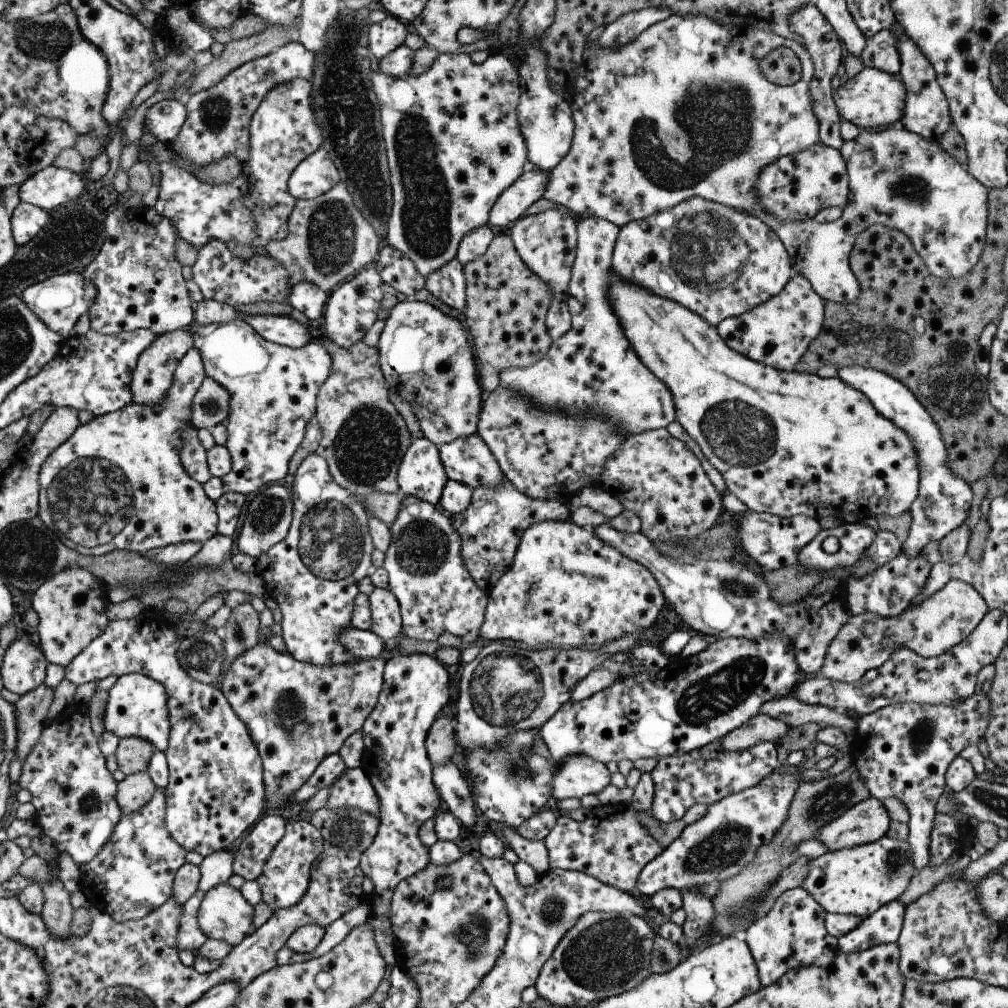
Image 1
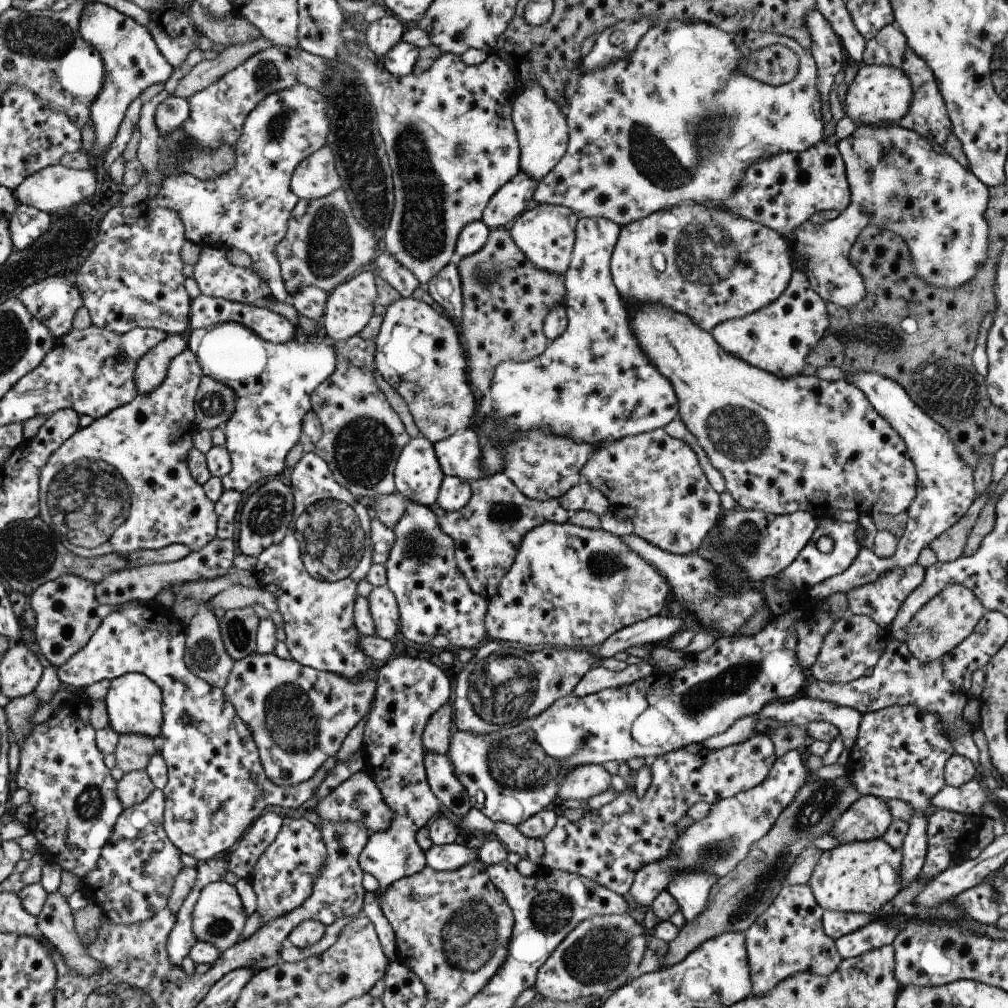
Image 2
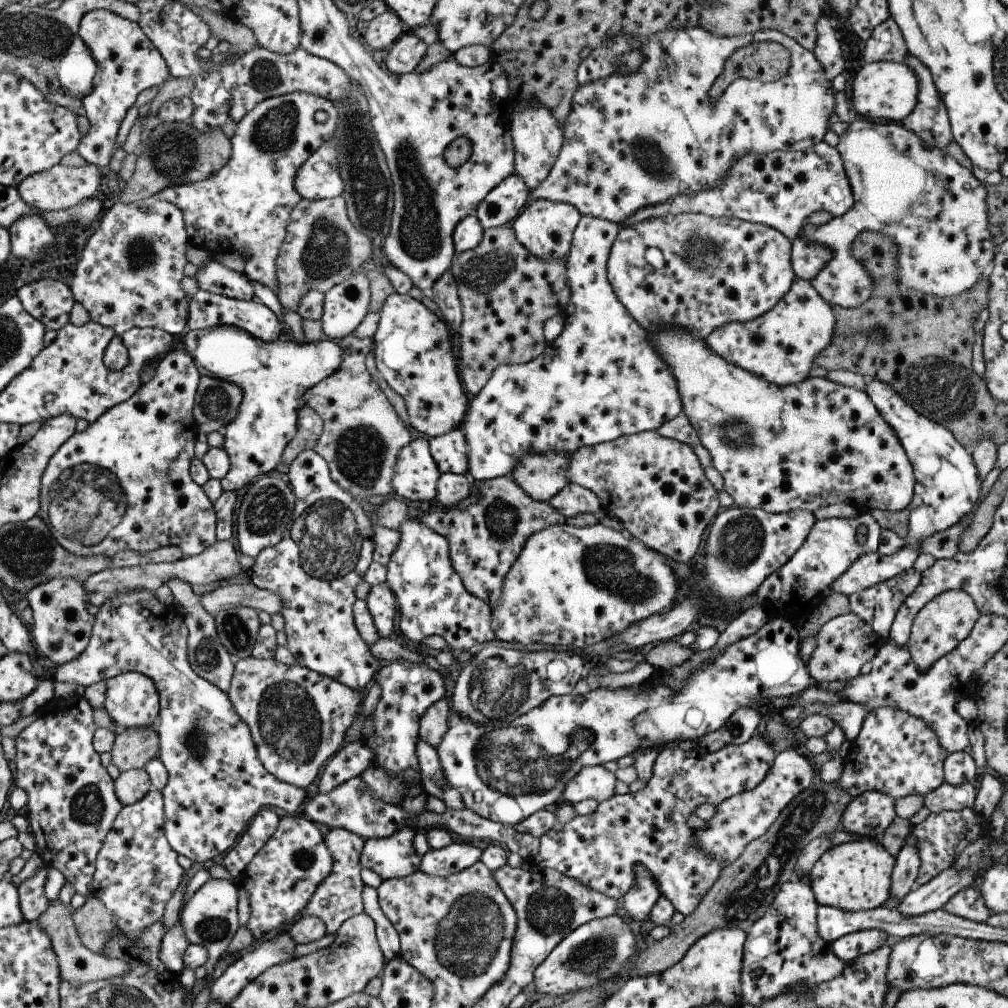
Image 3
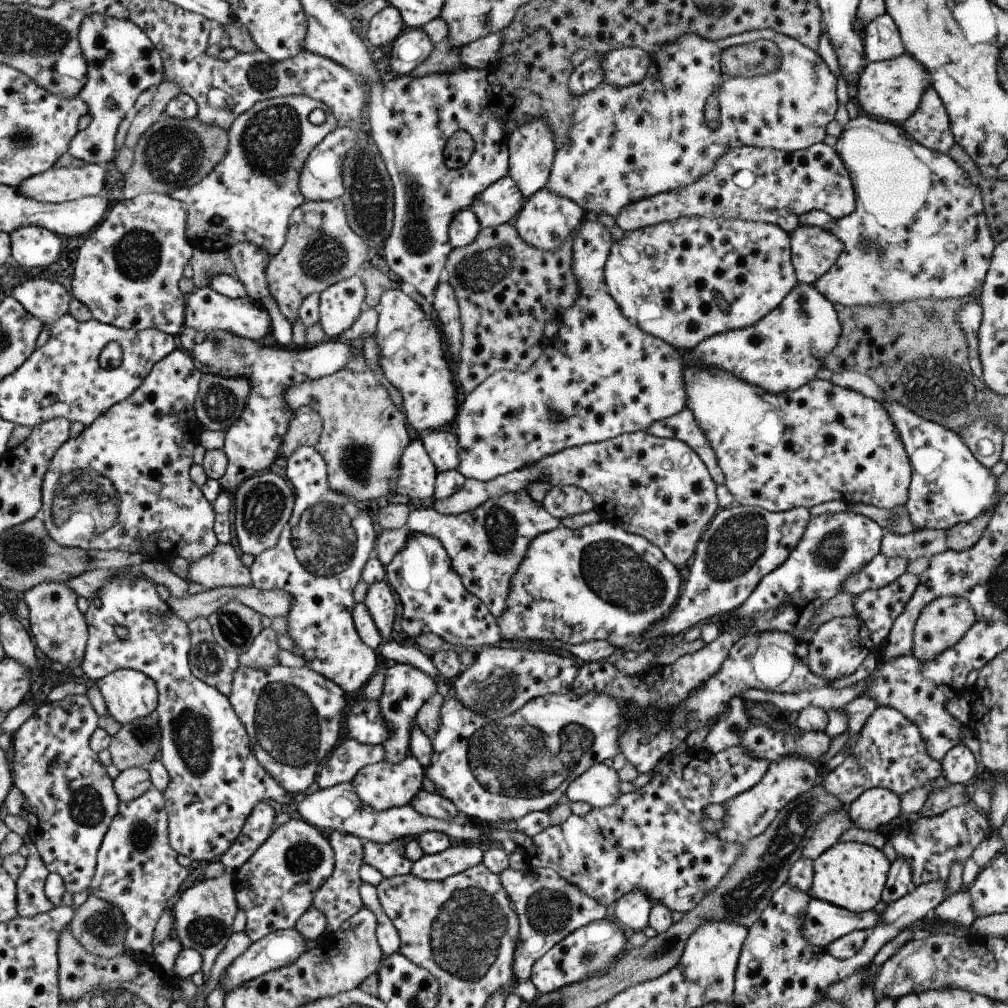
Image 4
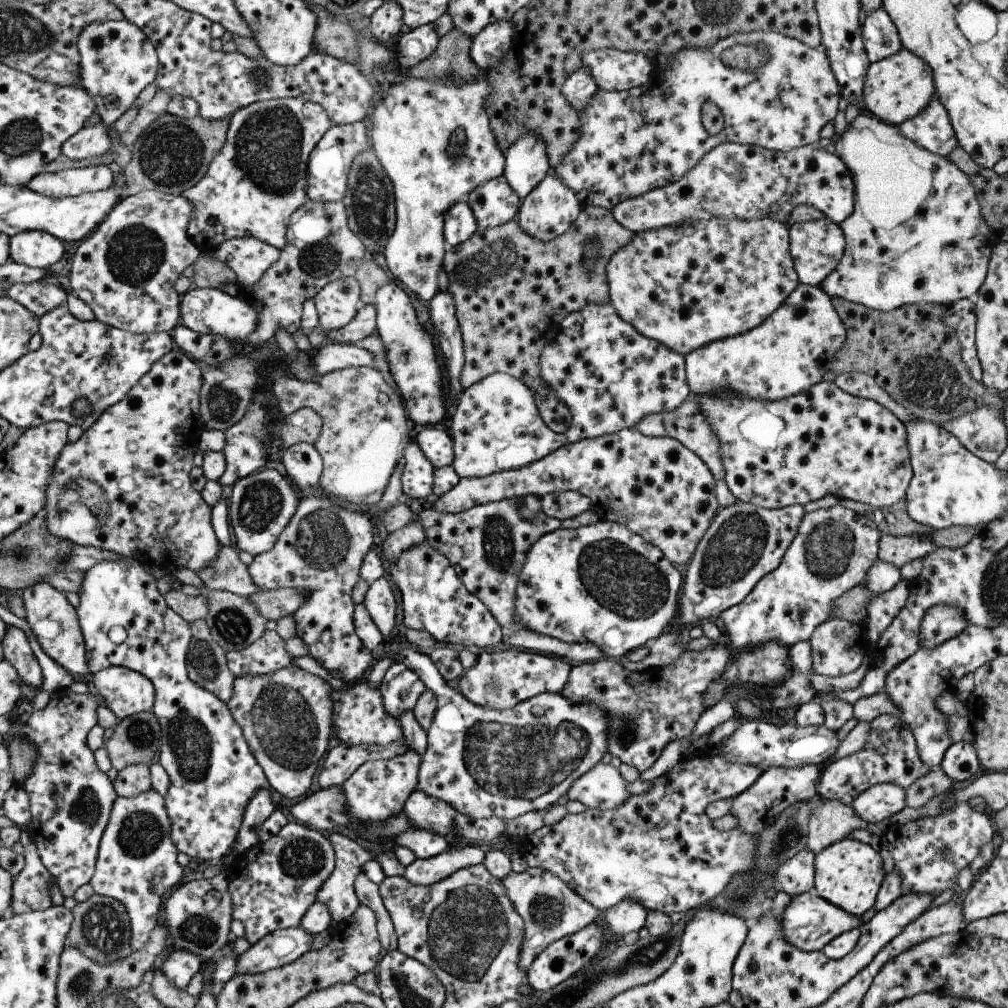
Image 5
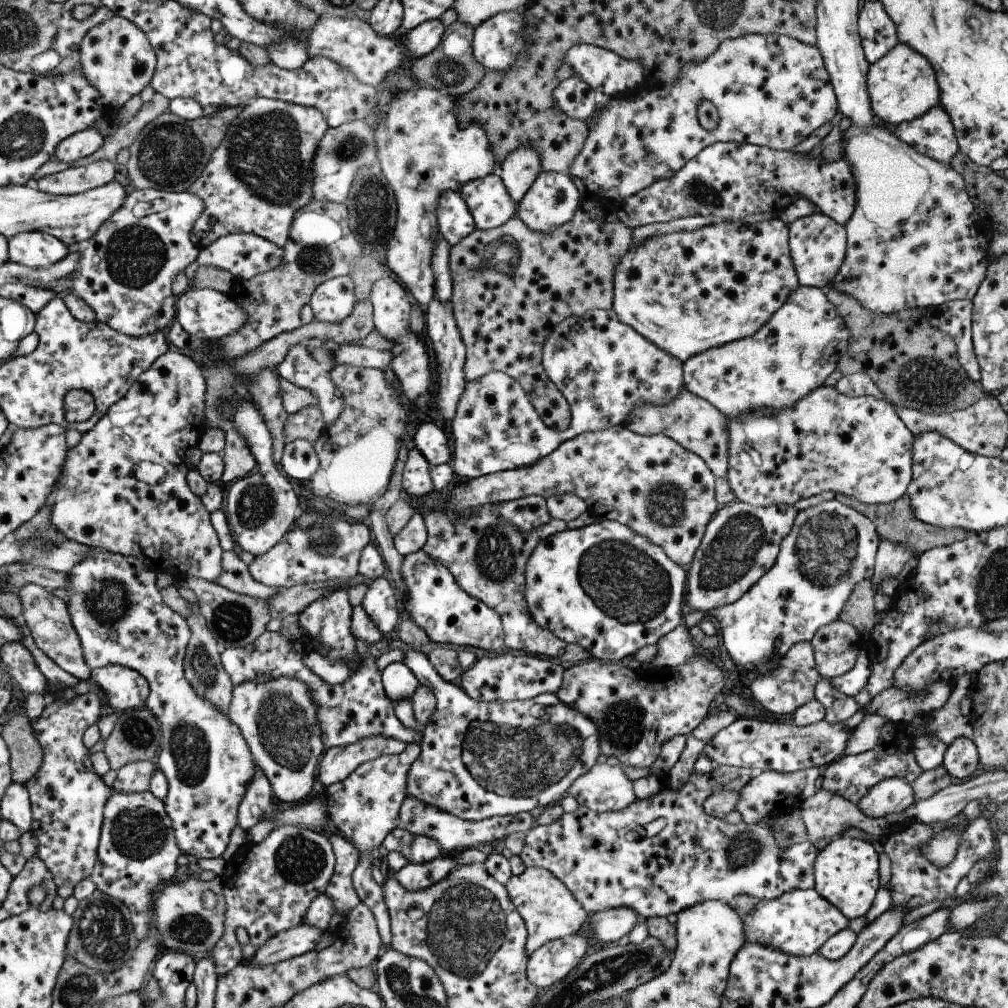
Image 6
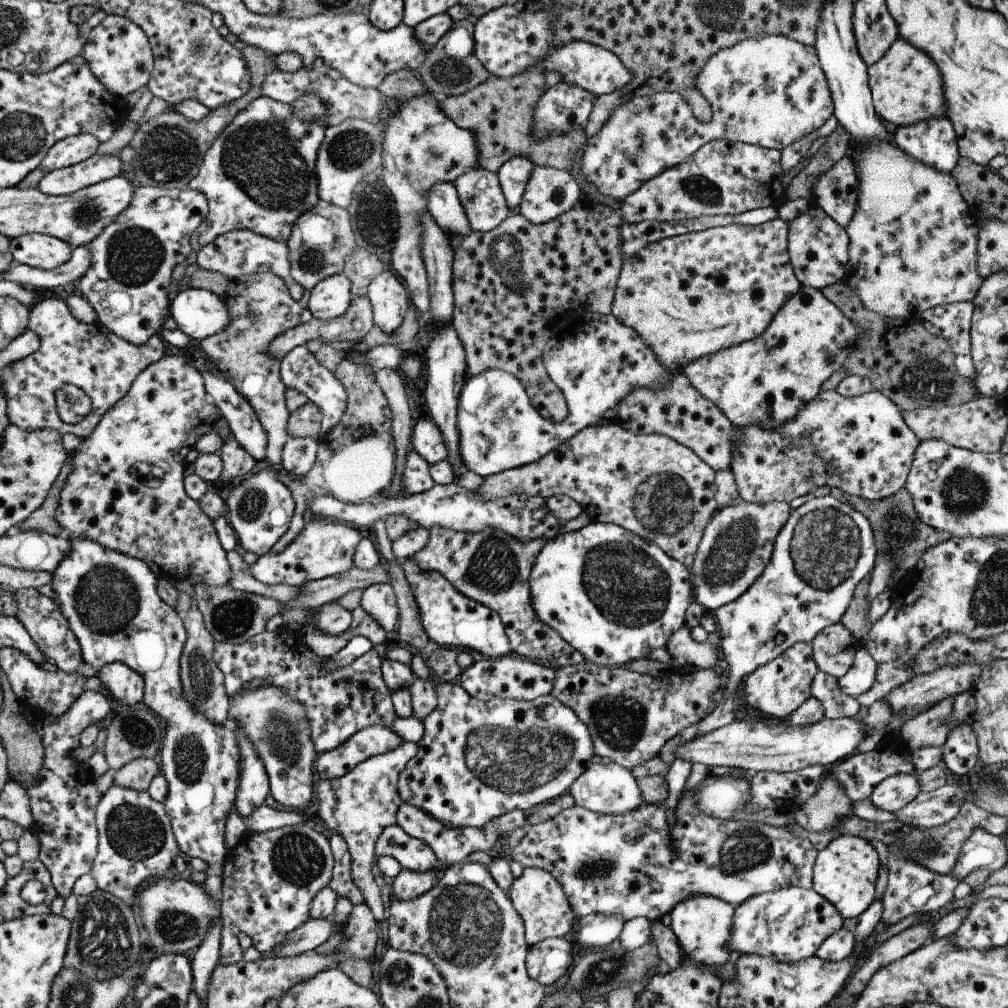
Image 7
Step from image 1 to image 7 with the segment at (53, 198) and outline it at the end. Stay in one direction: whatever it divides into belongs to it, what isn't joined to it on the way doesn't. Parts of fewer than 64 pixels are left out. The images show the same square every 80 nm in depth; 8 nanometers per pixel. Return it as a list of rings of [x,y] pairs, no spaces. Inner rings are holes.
[[[93,154],[77,164],[55,169],[41,177],[38,188],[46,195],[68,195],[119,174],[117,156]]]

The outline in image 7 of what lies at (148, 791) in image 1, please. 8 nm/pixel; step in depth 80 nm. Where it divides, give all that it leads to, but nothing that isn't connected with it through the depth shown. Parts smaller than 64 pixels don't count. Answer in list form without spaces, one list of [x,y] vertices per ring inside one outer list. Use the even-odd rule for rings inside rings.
[[[139,757],[124,764],[114,773],[113,785],[131,789],[134,791],[145,791],[150,780],[159,773],[158,763],[155,759],[144,759]]]

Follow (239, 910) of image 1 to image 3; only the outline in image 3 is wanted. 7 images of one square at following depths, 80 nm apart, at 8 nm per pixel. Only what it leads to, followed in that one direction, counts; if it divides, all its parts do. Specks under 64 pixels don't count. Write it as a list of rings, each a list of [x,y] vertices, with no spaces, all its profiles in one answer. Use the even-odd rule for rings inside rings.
[[[209,879],[193,896],[180,908],[179,922],[181,923],[185,938],[191,945],[201,945],[207,951],[208,959],[204,964],[206,968],[205,980],[211,984],[210,977],[216,960],[225,952],[229,941],[233,938],[237,925],[237,886],[235,882],[224,879]]]

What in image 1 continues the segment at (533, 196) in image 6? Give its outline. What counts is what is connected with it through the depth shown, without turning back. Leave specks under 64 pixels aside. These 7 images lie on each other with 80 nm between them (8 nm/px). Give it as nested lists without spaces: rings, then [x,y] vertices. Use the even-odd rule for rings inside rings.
[[[548,209],[536,215],[519,217],[506,231],[517,256],[548,286],[552,294],[544,323],[547,334],[555,340],[563,336],[570,327],[570,314],[565,304],[569,298],[567,287],[576,249],[576,222],[561,210]]]

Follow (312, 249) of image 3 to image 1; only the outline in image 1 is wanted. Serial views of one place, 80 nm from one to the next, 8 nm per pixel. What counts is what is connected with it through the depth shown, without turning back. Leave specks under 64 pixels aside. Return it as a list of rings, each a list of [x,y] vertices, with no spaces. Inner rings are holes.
[[[339,181],[315,198],[296,200],[287,217],[285,238],[269,241],[264,249],[285,267],[290,286],[309,281],[329,293],[363,266],[375,261],[382,244],[369,221],[353,204],[348,188]]]

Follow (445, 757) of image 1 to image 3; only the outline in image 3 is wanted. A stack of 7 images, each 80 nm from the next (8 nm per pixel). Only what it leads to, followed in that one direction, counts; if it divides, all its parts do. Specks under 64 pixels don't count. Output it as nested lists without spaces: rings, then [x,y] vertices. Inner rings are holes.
[[[445,697],[434,702],[422,715],[419,721],[418,738],[434,749],[440,744],[448,727],[448,707]]]

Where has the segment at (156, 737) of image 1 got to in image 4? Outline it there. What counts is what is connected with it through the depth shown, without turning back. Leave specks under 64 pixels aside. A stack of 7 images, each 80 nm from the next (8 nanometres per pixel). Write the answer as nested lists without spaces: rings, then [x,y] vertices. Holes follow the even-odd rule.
[[[118,669],[113,670],[111,674],[105,674],[104,678],[101,678],[98,682],[93,682],[93,684],[97,684],[97,688],[101,692],[109,717],[120,725],[131,722],[135,718],[154,715],[158,694],[155,684],[145,674],[132,669]]]

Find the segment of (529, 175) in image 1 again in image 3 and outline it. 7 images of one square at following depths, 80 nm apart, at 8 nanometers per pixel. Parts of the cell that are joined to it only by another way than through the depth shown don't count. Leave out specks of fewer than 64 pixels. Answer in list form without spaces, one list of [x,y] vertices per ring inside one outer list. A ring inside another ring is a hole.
[[[515,174],[509,175],[476,206],[477,220],[485,230],[507,225],[525,208],[529,194],[521,178]]]

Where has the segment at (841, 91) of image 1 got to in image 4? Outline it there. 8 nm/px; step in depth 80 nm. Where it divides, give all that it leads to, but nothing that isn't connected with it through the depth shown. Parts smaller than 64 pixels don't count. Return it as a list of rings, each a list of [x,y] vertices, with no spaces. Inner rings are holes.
[[[904,52],[894,59],[867,62],[855,80],[855,91],[851,97],[859,113],[881,121],[901,124],[917,110],[922,94],[929,84],[927,71],[911,55]]]

